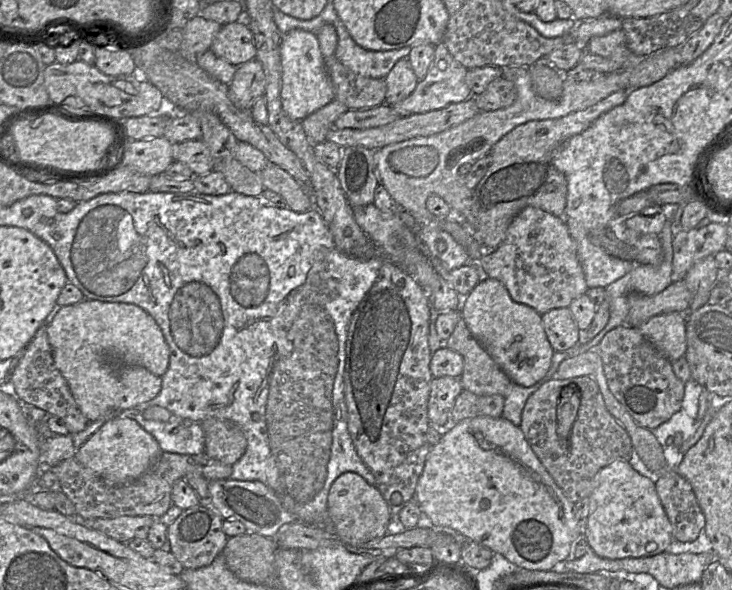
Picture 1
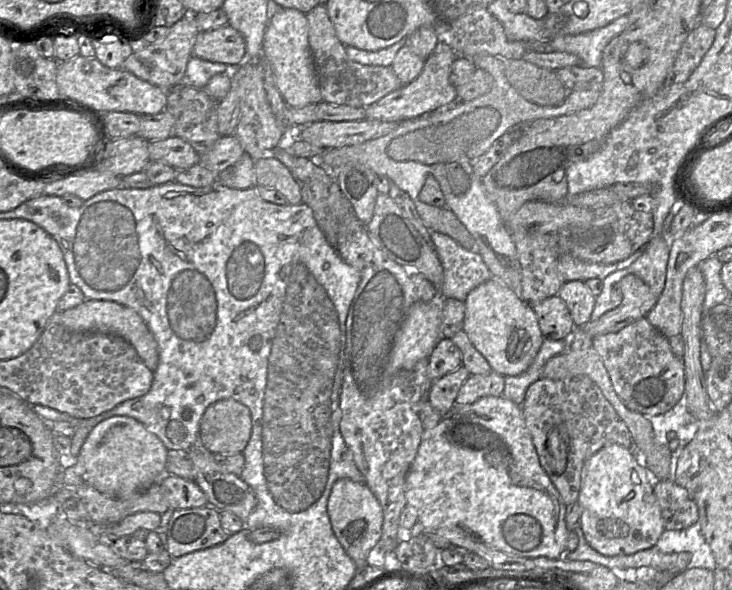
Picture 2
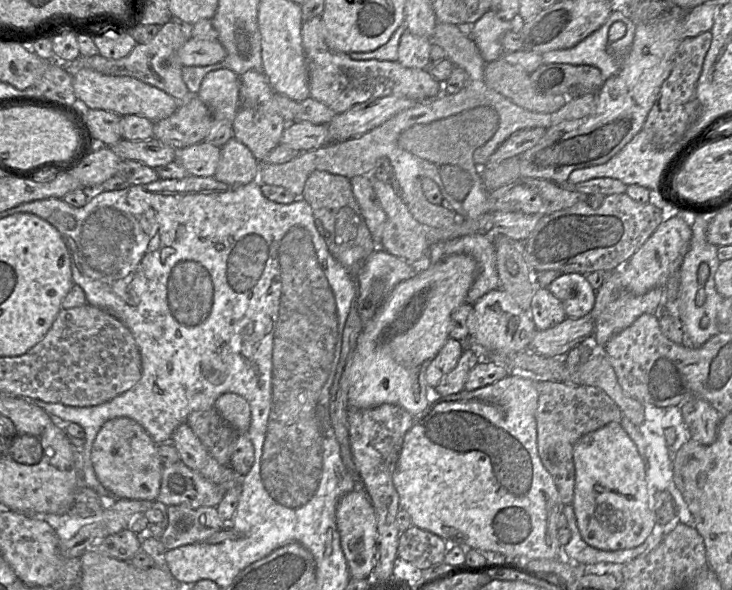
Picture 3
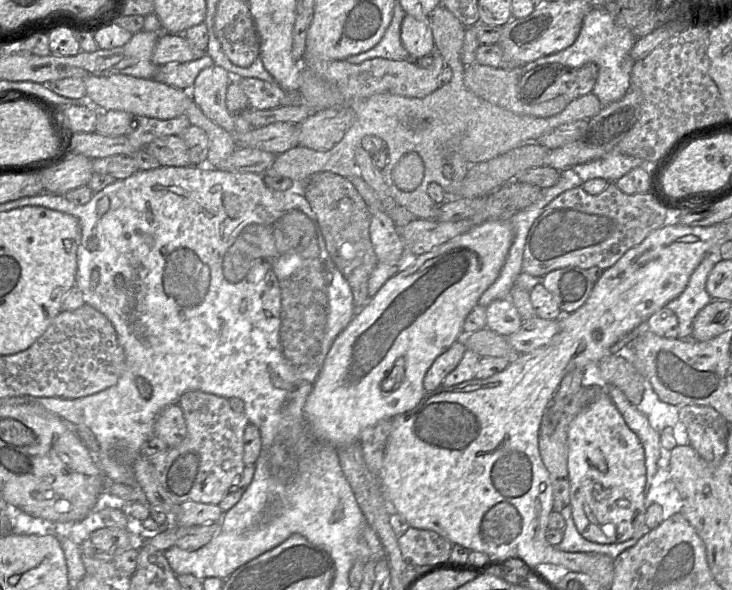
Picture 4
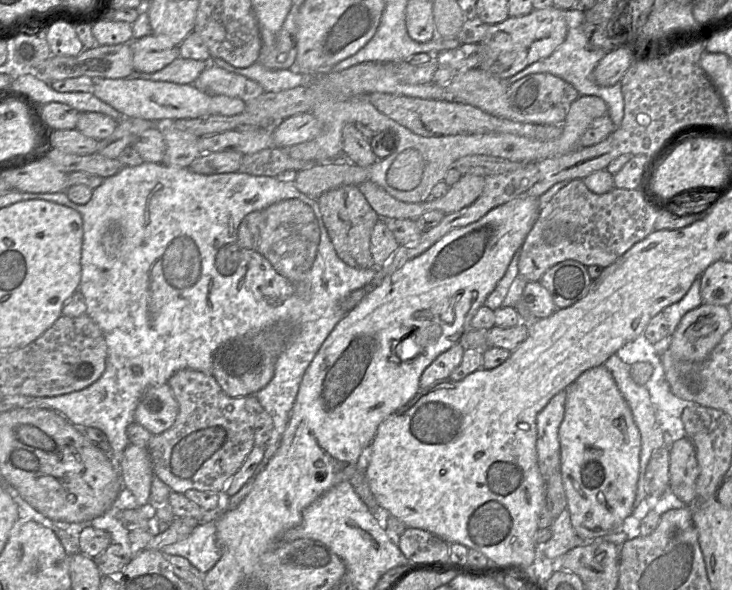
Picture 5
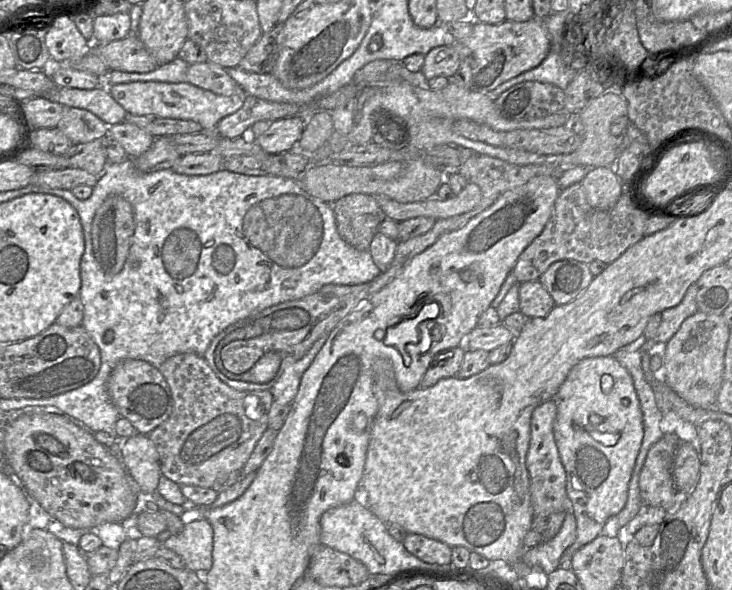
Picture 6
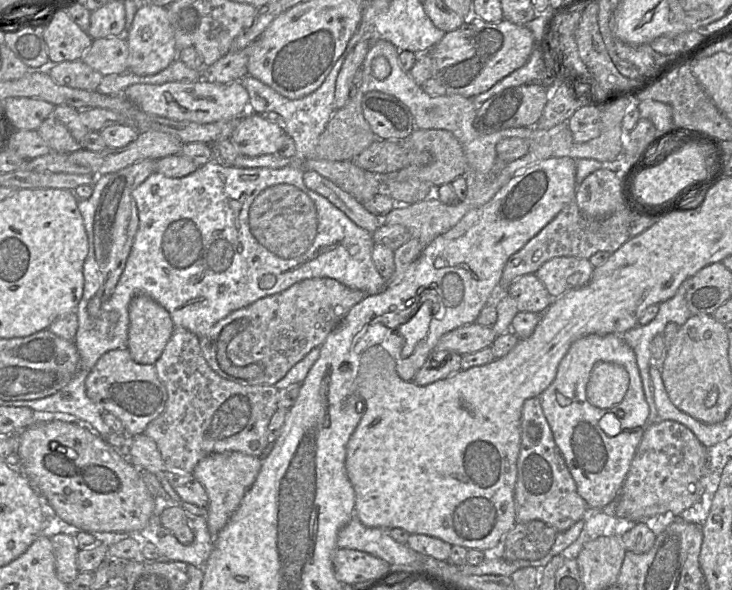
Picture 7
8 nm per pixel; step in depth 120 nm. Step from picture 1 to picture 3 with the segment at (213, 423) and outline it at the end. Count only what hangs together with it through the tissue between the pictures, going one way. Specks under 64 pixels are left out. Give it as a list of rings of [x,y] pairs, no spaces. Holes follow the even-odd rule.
[[[232,392],[221,394],[213,408],[233,428],[236,434],[245,434],[249,430],[251,413],[248,402]]]

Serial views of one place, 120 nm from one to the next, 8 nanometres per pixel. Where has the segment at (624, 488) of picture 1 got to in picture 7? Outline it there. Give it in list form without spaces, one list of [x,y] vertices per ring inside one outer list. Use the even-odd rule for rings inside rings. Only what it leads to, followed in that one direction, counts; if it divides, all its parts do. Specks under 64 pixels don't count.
[[[589,335],[575,341],[560,361],[552,383],[538,396],[554,441],[576,483],[577,492],[590,511],[602,510],[618,497],[648,426],[649,407],[636,357],[621,336]],[[598,362],[620,365],[629,376],[629,386],[623,400],[607,409],[593,406],[586,396],[591,371]],[[608,413],[615,414],[621,423],[621,432],[613,437],[608,436],[601,427],[601,420]]]

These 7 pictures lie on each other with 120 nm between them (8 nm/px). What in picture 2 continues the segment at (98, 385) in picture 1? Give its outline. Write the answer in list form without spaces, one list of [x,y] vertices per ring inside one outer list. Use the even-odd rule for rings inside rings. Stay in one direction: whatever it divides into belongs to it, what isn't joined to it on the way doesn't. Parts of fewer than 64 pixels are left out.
[[[87,300],[78,306],[61,312],[64,326],[73,331],[100,332],[117,335],[130,343],[137,351],[144,364],[154,372],[158,367],[158,344],[142,317],[132,308],[114,301]]]

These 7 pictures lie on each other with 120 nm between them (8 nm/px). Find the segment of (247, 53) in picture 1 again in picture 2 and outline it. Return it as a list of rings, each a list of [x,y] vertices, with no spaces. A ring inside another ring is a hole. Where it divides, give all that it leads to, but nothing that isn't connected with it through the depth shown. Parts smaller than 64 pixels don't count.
[[[225,25],[216,30],[211,31],[200,31],[196,37],[193,49],[192,56],[196,56],[200,59],[212,62],[212,63],[222,63],[230,67],[238,67],[243,62],[251,62],[246,61],[246,44],[244,37],[238,32],[236,29],[231,27],[230,25]]]

